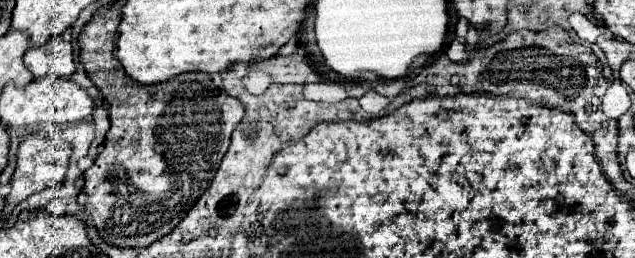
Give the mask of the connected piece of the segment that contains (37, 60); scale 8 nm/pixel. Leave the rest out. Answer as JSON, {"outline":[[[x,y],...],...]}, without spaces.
{"outline":[[[54,36],[44,46],[28,48],[24,54],[24,66],[34,74],[34,80],[50,74],[70,78],[76,70],[72,44],[62,36]]]}

